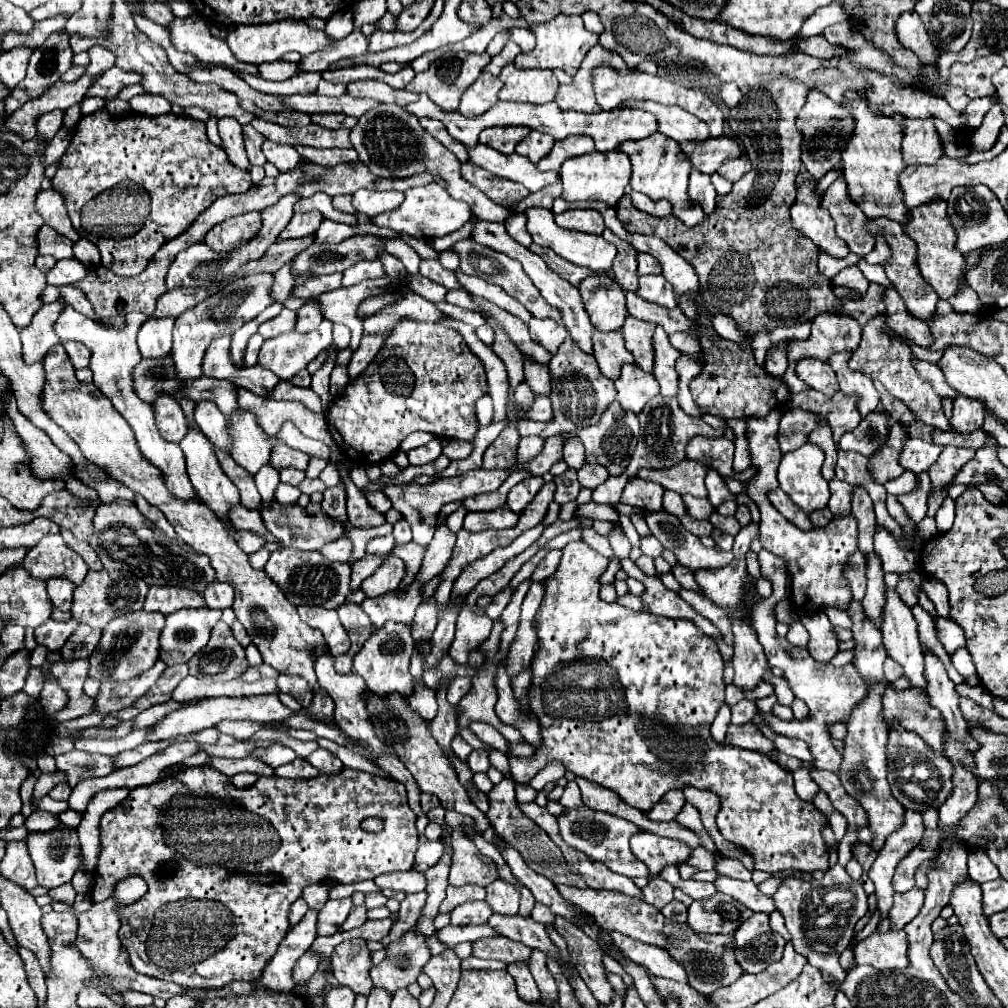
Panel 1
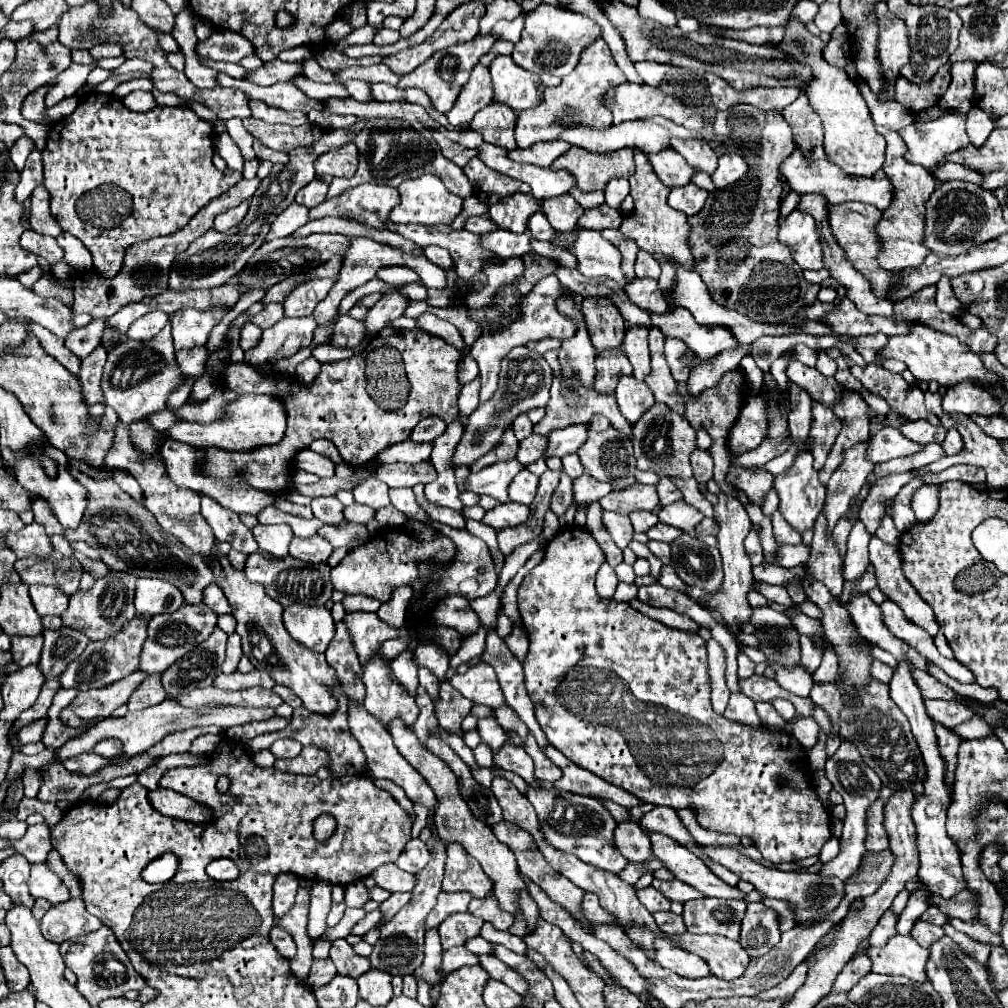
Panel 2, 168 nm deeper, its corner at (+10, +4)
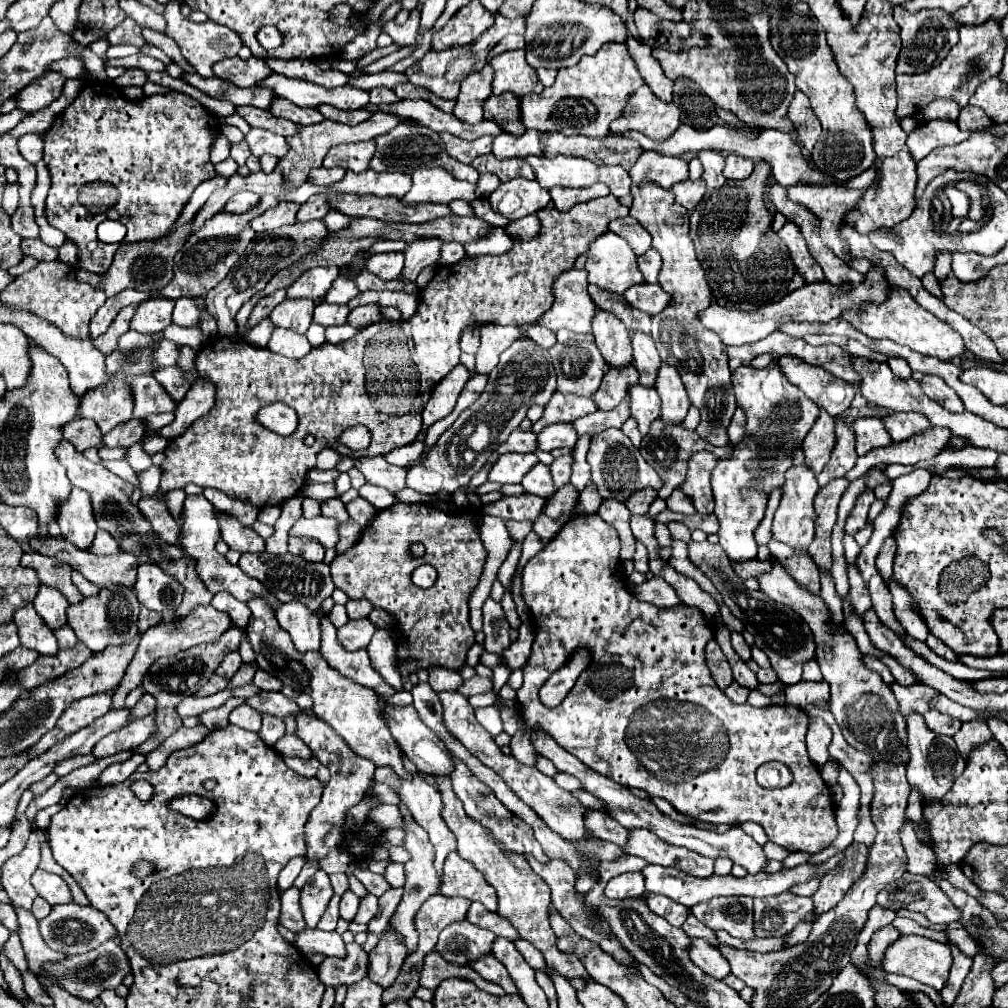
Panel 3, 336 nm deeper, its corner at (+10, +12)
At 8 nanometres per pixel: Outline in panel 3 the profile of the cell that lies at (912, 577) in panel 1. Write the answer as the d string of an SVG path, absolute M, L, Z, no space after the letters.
M849 567L849 583L851 583L849 597L853 599L853 607L859 615L863 615L871 607L871 597L863 577L859 575L859 571L853 571L853 567Z

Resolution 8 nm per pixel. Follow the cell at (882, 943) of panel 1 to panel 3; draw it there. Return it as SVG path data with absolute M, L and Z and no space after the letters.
M901 935L897 941L893 941L887 947L887 951L883 955L883 969L887 973L913 977L913 979L917 979L929 987L935 987L939 991L943 989L943 985L947 981L951 963L953 963L953 957L951 957L947 943L939 943L939 941L933 941L927 937L919 937L919 935Z

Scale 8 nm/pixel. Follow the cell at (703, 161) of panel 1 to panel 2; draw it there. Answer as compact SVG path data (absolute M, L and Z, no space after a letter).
M669 149L669 151L661 151L661 153L657 153L657 155L649 155L647 157L649 161L651 161L651 167L653 167L653 171L657 173L657 177L661 179L661 183L665 185L665 187L685 187L689 181L691 181L691 177L697 173L691 165L687 165L685 163L685 159L677 153L677 151L673 151L673 149Z

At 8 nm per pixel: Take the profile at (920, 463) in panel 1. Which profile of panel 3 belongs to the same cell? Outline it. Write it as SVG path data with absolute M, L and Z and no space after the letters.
M857 419L853 429L857 435L857 455L865 455L873 447L887 447L893 443L881 419Z

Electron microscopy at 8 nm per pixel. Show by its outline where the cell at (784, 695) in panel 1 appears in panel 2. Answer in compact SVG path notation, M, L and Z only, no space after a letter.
M775 699L775 701L773 701L773 705L775 705L777 713L779 713L779 715L785 719L785 723L793 721L793 717L795 717L795 707L793 707L789 701L783 701L783 699Z

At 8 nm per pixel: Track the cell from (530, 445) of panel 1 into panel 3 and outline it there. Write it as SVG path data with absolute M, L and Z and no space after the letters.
M563 423L549 425L537 433L537 449L541 451L553 451L559 447L573 449L575 441L577 441L577 433L573 431L573 427L563 425Z

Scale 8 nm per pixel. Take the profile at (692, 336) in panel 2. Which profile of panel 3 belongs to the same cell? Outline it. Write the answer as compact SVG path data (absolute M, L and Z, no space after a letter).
M873 267L869 275L865 275L865 283L861 287L833 287L831 283L811 283L803 285L801 289L791 291L787 297L783 297L779 303L771 303L753 311L741 311L741 309L727 309L717 303L711 303L709 309L699 313L699 321L715 331L723 345L745 345L745 343L755 343L769 333L777 331L783 323L787 321L799 321L799 323L829 323L833 319L839 319L847 309L857 309L863 305L877 305L885 303L889 299L889 283L885 277L885 271L881 267Z

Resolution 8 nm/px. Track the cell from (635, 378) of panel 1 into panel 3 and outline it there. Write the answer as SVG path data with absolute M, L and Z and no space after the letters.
M641 383L629 385L629 407L631 417L637 419L639 431L645 435L649 431L649 423L661 415L661 399L655 387L645 387Z

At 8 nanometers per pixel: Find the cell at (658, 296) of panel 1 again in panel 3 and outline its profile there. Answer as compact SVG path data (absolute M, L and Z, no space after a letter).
M659 283L633 285L623 293L623 297L629 301L629 305L633 305L639 311L645 311L649 315L657 315L669 305L669 295L661 289Z

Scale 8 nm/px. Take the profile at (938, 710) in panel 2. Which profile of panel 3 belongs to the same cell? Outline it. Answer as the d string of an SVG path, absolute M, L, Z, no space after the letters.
M893 683L893 693L897 695L897 701L899 701L899 707L901 707L901 713L907 717L909 713L925 713L931 709L931 703L933 699L939 697L939 693L927 685L909 685L909 687L903 687L899 683Z

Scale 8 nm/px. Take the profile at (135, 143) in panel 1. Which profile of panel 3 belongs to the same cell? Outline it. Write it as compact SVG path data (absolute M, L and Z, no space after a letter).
M87 83L81 95L77 95L77 99L43 133L43 161L51 173L51 191L47 197L45 215L53 227L61 229L65 237L79 247L79 267L91 273L105 273L109 269L117 245L99 243L95 235L97 225L105 219L121 221L127 227L125 243L163 237L179 219L195 187L217 175L215 165L209 161L209 149L217 135L217 117L213 117L201 103L185 93L171 91L165 95L129 101L113 83Z

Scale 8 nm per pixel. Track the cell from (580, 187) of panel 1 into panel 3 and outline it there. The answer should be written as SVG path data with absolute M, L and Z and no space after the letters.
M543 133L541 137L545 137L547 143L545 157L581 157L597 165L621 165L625 171L629 171L635 165L637 157L643 153L635 141L613 133L601 139L585 135L567 137L563 133Z

